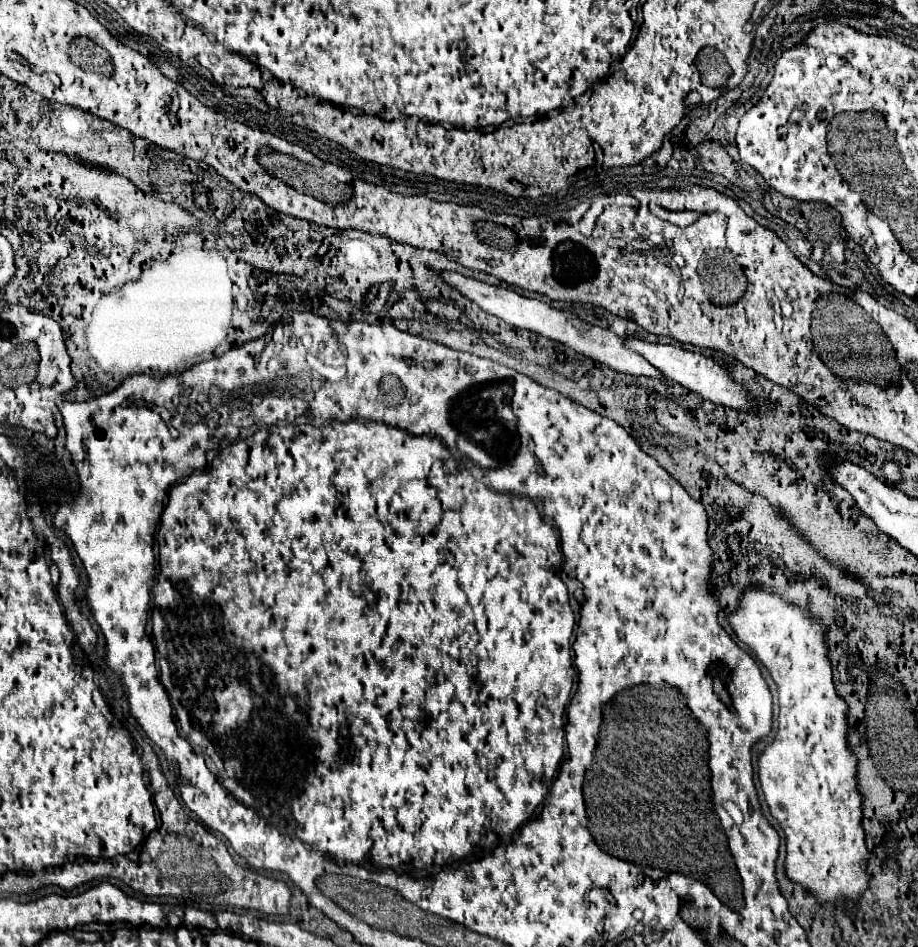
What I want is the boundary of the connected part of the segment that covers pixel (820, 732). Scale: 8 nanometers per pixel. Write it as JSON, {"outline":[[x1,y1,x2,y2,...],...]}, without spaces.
{"outline":[[747,591,739,603,739,609,729,617,729,623,733,625,737,637,747,643,757,659,769,669,769,673,773,675,773,681,777,683,779,687,779,705,781,705,781,711,779,711,779,731,777,731,777,737,775,741,761,753,759,757,759,781,761,781,761,787,763,787,763,793,765,793,765,801,769,805,769,811,771,815,779,821,781,829,785,831,785,843,787,843,787,859,785,859,785,867,787,867,787,877,803,887,807,887,821,903,835,903,837,899,855,899,859,897,865,889,868,887,868,875,863,871,865,869,865,863,869,859,869,854,865,844,865,834,861,829,861,795,857,793,857,783,855,783,855,755,847,749,847,723,845,723,845,711,847,711,847,705,845,701,837,695,835,691,835,685,833,685,833,679,831,679,831,665,827,661,827,649,825,649,825,641,823,641,823,631,825,627,813,619,807,611,791,605,791,603,785,603,779,595,767,595,763,591]]}

